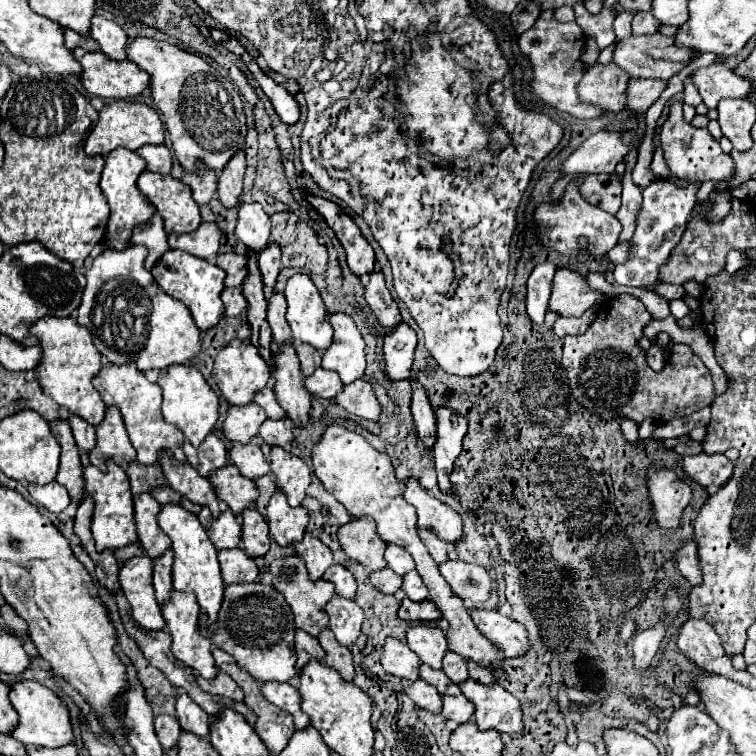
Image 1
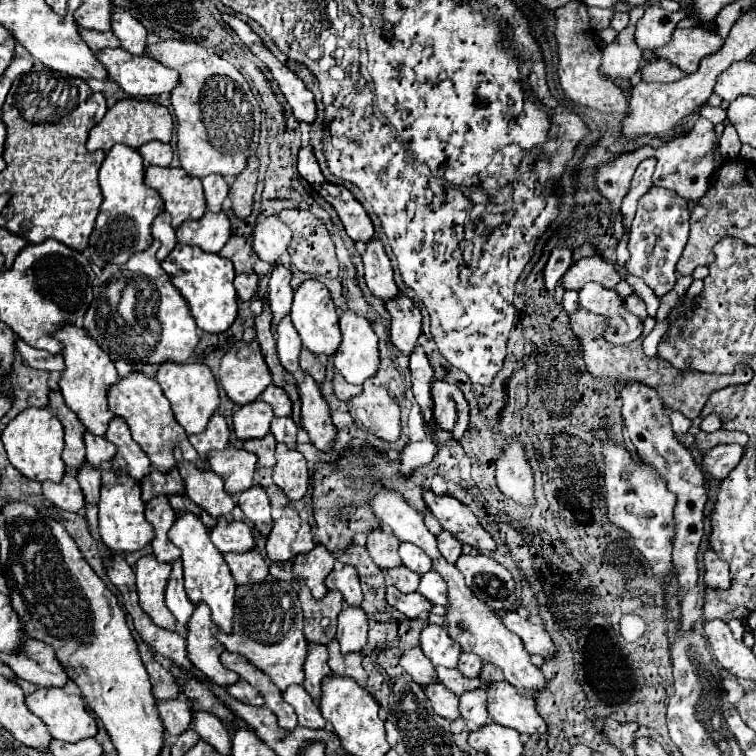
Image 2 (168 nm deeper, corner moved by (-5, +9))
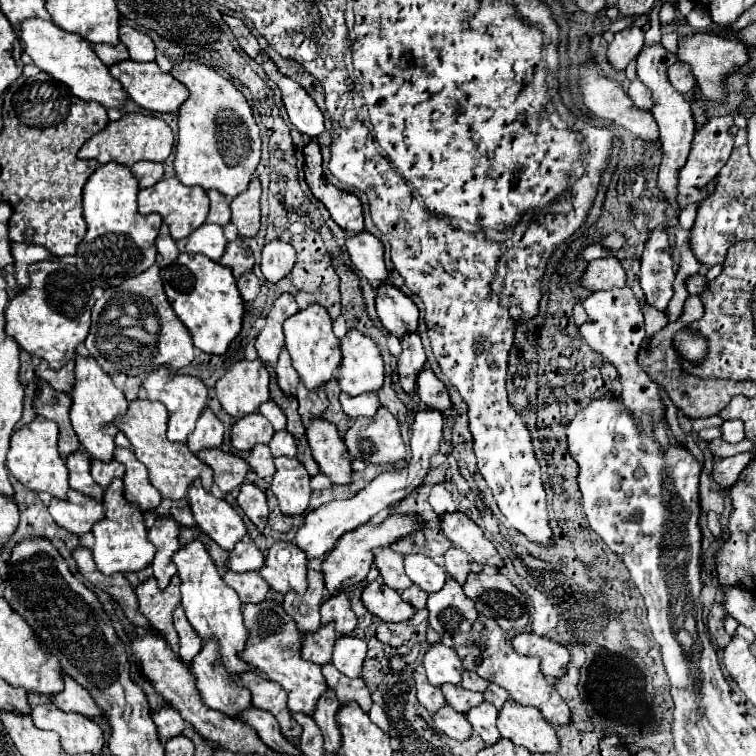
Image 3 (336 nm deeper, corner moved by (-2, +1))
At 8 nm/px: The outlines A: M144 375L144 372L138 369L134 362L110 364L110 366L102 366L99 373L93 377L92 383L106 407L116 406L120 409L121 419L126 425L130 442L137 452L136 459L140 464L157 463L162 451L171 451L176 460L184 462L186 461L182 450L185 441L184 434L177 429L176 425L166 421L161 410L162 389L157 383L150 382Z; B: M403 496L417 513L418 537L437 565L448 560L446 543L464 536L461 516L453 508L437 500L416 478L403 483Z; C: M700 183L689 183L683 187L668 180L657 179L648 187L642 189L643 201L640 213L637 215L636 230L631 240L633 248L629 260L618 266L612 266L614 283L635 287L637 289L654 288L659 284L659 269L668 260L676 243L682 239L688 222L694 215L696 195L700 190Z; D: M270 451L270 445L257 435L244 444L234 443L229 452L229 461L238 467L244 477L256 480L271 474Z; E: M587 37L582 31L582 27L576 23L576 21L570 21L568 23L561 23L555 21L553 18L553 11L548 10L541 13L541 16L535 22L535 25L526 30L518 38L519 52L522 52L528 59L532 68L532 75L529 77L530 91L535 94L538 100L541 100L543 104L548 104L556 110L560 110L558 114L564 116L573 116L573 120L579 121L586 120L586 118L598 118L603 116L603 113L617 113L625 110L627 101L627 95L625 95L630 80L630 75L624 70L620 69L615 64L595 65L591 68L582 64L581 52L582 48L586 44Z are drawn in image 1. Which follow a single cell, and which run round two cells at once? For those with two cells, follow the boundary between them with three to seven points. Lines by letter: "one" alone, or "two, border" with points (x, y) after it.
A: one
B: two, border (419, 527), (429, 529), (446, 542)
C: one
D: one
E: two, border (586, 68), (576, 85), (578, 97), (588, 104), (596, 105), (603, 112)

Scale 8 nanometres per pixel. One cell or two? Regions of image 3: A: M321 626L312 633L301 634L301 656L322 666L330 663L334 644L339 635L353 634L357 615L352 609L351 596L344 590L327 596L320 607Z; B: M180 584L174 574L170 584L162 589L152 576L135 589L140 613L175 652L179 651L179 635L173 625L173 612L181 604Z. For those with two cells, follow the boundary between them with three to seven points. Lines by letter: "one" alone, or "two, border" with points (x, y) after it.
A: two, border (321, 625), (331, 621), (339, 634)
B: one

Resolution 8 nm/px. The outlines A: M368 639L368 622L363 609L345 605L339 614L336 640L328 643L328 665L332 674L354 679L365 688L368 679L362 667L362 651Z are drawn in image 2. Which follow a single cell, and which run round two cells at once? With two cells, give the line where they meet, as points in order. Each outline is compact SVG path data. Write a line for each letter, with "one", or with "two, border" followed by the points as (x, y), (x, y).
A: two, border (336, 639), (340, 652), (343, 655), (348, 652), (359, 653)

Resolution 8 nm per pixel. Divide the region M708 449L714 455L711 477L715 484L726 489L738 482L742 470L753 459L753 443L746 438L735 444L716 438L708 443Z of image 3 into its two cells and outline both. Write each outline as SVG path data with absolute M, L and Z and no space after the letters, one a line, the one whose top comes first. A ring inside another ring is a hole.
M716 438L708 443L708 449L714 455L714 459L731 457L740 452L753 452L753 443L746 438L739 443L727 443L721 438Z
M740 452L731 457L714 459L712 479L715 484L729 489L738 482L742 470L752 462L753 452Z

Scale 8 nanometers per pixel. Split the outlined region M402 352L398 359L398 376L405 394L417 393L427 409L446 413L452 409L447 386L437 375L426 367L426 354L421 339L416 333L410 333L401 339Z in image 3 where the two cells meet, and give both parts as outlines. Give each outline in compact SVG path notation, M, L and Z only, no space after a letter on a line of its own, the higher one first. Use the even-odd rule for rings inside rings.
M410 333L401 339L402 352L398 359L398 376L405 394L417 393L416 382L420 371L426 368L426 354L421 339L416 333Z
M429 368L422 369L416 382L417 395L427 409L433 409L439 413L446 413L452 409L450 393L447 386Z

